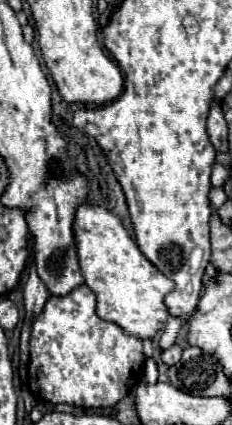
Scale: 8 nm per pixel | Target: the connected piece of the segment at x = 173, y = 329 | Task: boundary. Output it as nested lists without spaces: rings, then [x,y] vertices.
[[[169,317],[169,321],[167,321],[167,327],[165,327],[165,331],[163,331],[163,335],[161,335],[161,341],[159,341],[159,347],[161,347],[161,351],[165,351],[165,349],[169,349],[173,343],[175,343],[175,339],[177,339],[177,335],[179,335],[179,329],[181,329],[181,317]]]

